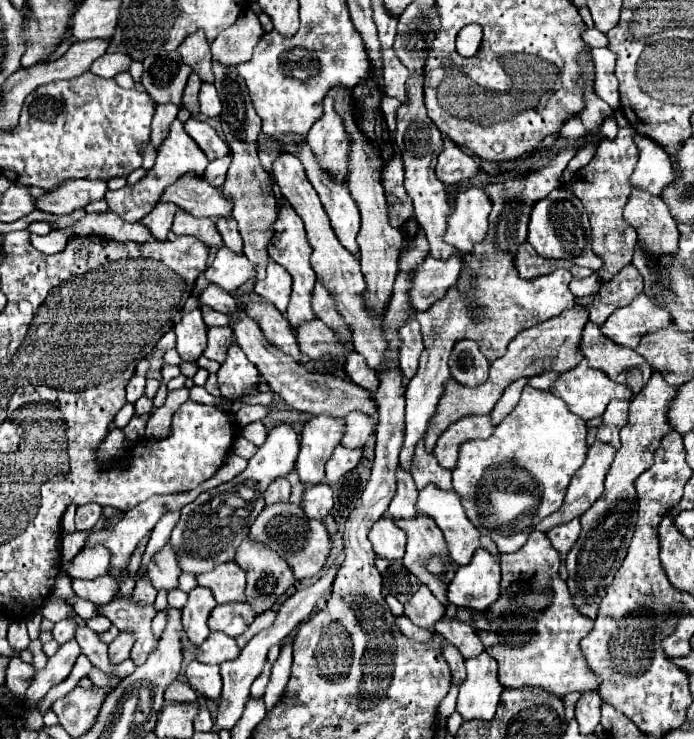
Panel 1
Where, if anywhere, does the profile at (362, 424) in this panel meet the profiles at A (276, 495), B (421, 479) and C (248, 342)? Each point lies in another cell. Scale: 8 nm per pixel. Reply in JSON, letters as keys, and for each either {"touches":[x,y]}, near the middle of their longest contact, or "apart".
{"A":"apart","B":"apart","C":{"touches":[357,410]}}

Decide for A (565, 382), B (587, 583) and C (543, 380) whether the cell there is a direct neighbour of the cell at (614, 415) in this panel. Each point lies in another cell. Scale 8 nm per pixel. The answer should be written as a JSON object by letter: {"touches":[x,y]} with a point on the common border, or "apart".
{"A":{"touches":[611,401]},"B":{"touches":[624,426]},"C":"apart"}

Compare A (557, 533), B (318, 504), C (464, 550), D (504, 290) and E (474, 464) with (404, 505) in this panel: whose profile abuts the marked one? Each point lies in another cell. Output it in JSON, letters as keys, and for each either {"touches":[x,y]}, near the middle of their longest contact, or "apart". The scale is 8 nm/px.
{"A":"apart","B":"apart","C":{"touches":[416,501]},"D":{"touches":[403,469]},"E":"apart"}

